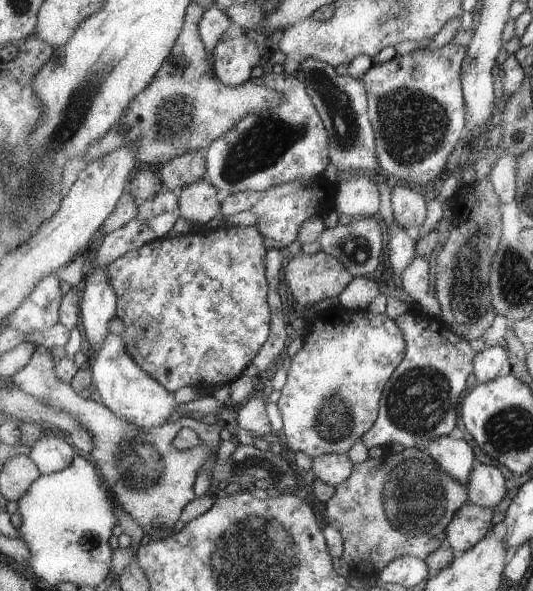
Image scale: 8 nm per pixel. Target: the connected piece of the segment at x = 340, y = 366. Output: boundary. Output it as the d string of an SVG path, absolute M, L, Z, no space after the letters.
M339 302L334 307L320 310L314 320L304 324L303 332L304 344L291 357L287 382L277 402L284 417L284 443L289 450L303 453L312 461L320 455L347 454L379 419L384 389L406 357L404 331L398 327L396 319L385 312L350 311Z

